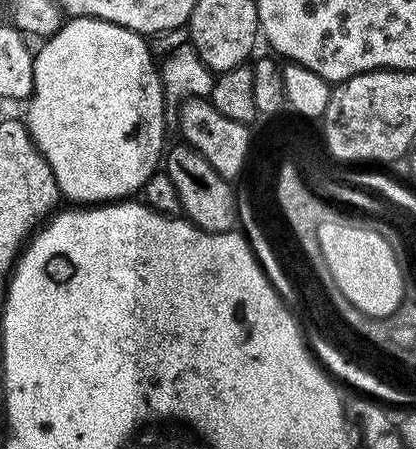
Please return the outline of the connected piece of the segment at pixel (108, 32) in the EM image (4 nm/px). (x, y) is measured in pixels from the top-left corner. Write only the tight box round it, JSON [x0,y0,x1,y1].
[26,17,166,207]

